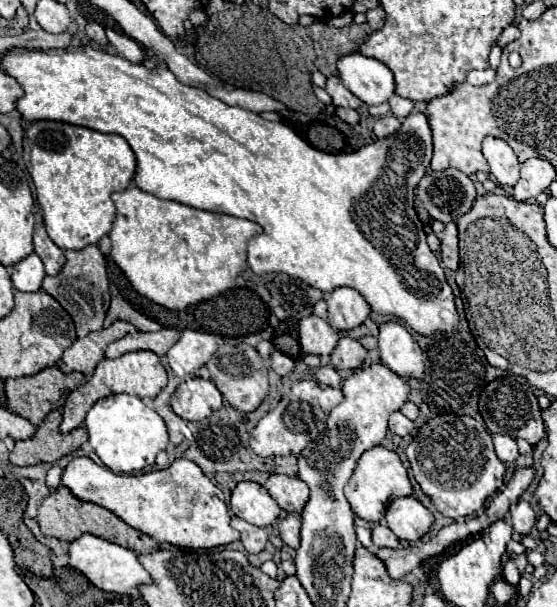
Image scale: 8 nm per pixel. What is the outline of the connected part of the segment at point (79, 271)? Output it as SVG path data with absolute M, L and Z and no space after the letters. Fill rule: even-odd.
M88 245L80 251L64 251L66 265L60 271L60 277L46 277L42 283L42 289L52 295L72 317L76 325L78 338L83 338L90 332L100 331L102 321L110 306L109 280L104 255L96 245ZM100 277L100 283L96 281Z

